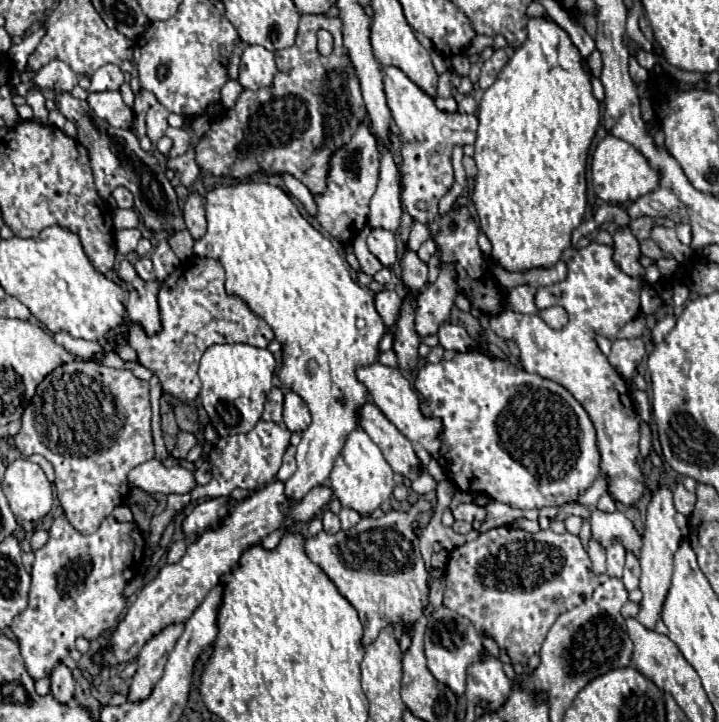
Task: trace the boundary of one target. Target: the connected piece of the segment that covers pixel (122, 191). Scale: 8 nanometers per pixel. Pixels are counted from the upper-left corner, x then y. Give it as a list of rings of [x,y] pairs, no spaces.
[[[116,187],[116,189],[112,191],[112,197],[116,199],[118,207],[132,207],[132,205],[134,205],[134,203],[132,203],[132,193],[130,193],[126,187]]]

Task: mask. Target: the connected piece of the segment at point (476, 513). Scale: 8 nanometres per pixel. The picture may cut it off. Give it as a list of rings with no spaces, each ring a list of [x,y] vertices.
[[[462,503],[462,505],[458,505],[456,509],[454,509],[454,519],[462,519],[462,521],[468,521],[468,523],[472,523],[472,521],[484,521],[486,519],[486,507],[480,507],[480,505],[476,505],[476,503]]]

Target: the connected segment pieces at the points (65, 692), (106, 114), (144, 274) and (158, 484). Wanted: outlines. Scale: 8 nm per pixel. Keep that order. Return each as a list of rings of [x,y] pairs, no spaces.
[[[58,665],[50,675],[52,695],[60,703],[70,703],[74,697],[74,677],[66,665]]]
[[[102,91],[102,93],[88,93],[88,105],[92,111],[108,121],[112,127],[122,127],[122,129],[132,129],[132,111],[126,109],[122,97],[118,91]]]
[[[140,257],[134,267],[136,267],[136,273],[138,273],[144,281],[152,281],[152,279],[154,279],[154,269],[152,269],[150,257]]]
[[[150,459],[128,473],[128,481],[146,493],[190,493],[196,487],[192,469],[174,465],[164,467],[160,459]]]

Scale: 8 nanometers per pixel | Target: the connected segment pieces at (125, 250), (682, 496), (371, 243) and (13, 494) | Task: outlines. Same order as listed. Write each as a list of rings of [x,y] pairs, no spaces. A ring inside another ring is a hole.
[[[120,229],[116,231],[116,247],[120,255],[128,255],[130,251],[136,249],[138,241],[142,239],[140,229]]]
[[[674,489],[674,507],[678,513],[688,517],[694,511],[694,501],[696,501],[694,493],[690,493],[686,489]]]
[[[376,227],[370,231],[366,243],[368,243],[368,249],[380,259],[380,263],[384,267],[390,267],[398,261],[398,257],[396,257],[396,235],[392,231]]]
[[[22,457],[6,467],[2,489],[18,521],[40,521],[54,501],[52,483],[40,465]]]

